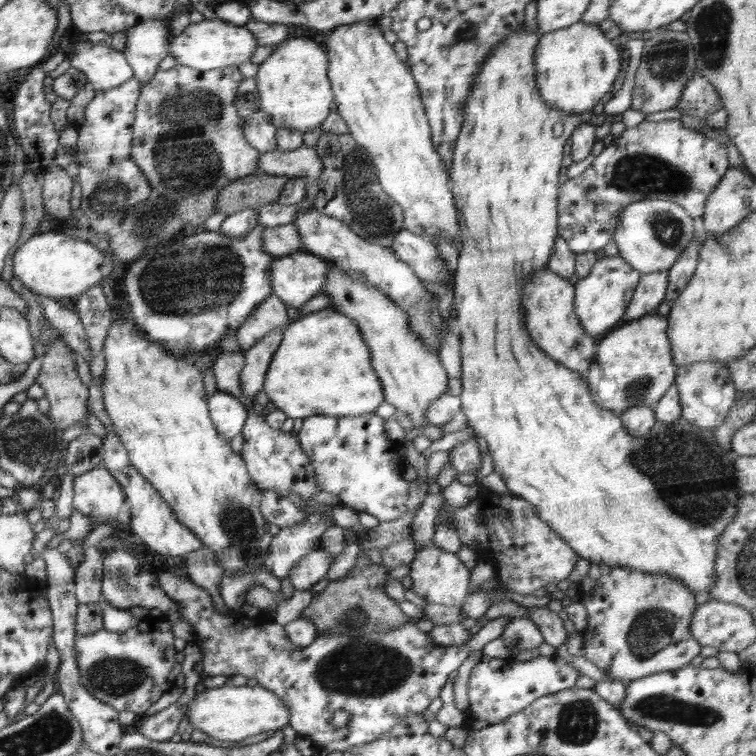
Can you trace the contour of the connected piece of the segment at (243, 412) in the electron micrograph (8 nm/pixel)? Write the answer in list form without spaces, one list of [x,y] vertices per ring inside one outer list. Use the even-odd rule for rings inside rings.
[[[216,391],[207,398],[207,406],[216,431],[227,442],[242,432],[248,412],[238,398],[226,392]]]

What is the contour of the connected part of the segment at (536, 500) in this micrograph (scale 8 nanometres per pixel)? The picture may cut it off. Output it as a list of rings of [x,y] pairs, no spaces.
[[[525,25],[510,33],[510,37],[496,43],[483,62],[483,67],[478,69],[472,89],[468,91],[468,97],[464,105],[464,120],[458,140],[456,140],[452,166],[450,170],[450,182],[456,209],[458,209],[458,221],[460,221],[460,239],[462,248],[459,251],[457,268],[455,269],[454,309],[460,331],[460,357],[462,357],[462,411],[466,414],[468,425],[474,427],[474,436],[482,436],[487,442],[488,452],[493,458],[493,467],[504,480],[508,490],[514,495],[532,503],[537,510],[537,515],[548,523],[551,530],[561,537],[568,546],[572,547],[581,558],[589,560],[591,564],[604,564],[606,566],[620,566],[628,570],[640,570],[650,574],[666,574],[670,578],[676,578],[684,586],[688,586],[692,593],[708,592],[716,582],[716,569],[714,560],[718,554],[720,536],[726,531],[726,526],[734,522],[738,514],[738,502],[740,491],[736,489],[734,479],[733,461],[736,459],[734,452],[728,452],[728,448],[716,443],[715,432],[710,429],[700,429],[696,425],[686,423],[678,418],[673,423],[655,421],[652,430],[644,437],[630,435],[624,427],[622,419],[616,413],[606,409],[600,409],[592,399],[588,381],[582,379],[578,370],[572,370],[552,359],[534,345],[525,326],[524,307],[519,300],[521,287],[532,274],[546,270],[550,254],[554,251],[554,241],[558,234],[558,211],[557,198],[560,188],[560,168],[564,158],[564,146],[568,138],[572,136],[574,129],[580,124],[581,119],[591,119],[590,113],[579,116],[578,114],[566,113],[563,110],[552,108],[542,97],[536,85],[535,53],[536,46],[542,38],[540,29],[526,30]]]

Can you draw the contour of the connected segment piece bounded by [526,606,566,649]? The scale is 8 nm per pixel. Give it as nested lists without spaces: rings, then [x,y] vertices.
[[[548,606],[545,607],[530,607],[529,614],[526,618],[538,625],[538,629],[542,633],[545,644],[558,648],[566,642],[566,629],[564,629],[563,618],[550,611]]]

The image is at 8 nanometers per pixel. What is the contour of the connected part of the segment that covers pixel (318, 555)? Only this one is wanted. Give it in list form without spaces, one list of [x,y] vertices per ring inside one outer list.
[[[318,548],[303,556],[296,566],[292,567],[287,578],[295,590],[309,590],[328,574],[333,562],[334,559],[328,551]]]

